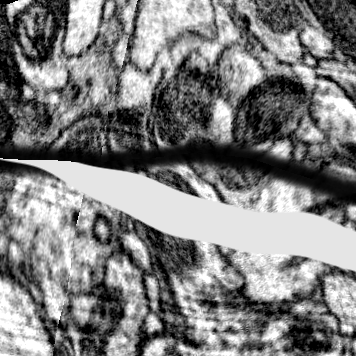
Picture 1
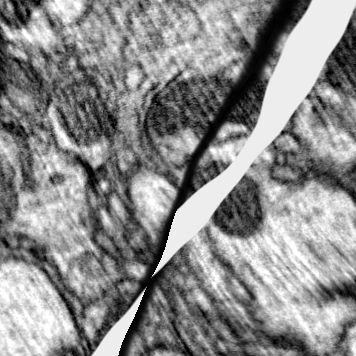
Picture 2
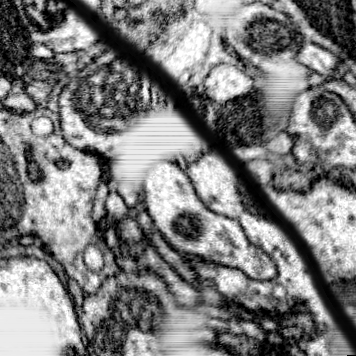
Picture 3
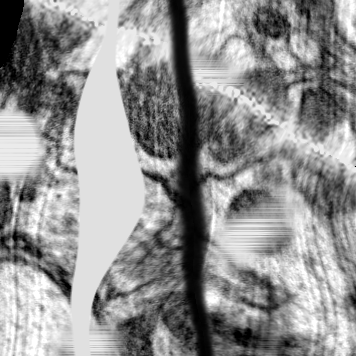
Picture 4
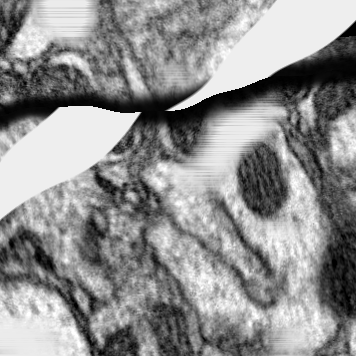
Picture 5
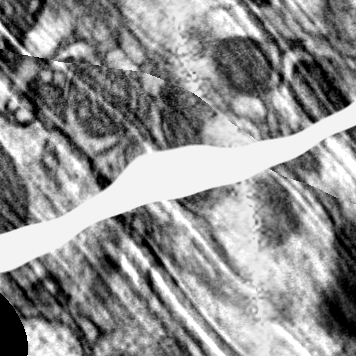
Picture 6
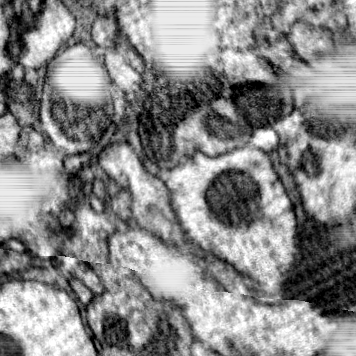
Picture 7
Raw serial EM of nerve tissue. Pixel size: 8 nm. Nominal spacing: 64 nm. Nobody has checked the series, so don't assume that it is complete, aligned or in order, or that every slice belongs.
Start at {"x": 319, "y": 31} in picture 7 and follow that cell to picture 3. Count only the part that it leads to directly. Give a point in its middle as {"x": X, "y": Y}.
{"x": 320, "y": 61}

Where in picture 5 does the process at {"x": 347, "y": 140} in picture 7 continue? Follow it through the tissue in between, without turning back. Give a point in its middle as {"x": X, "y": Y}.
{"x": 328, "y": 112}

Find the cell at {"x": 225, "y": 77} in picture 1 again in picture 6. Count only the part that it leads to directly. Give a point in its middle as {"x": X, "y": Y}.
{"x": 225, "y": 24}

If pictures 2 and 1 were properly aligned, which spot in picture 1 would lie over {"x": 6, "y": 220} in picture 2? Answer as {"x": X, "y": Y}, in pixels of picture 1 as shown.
{"x": 0, "y": 217}

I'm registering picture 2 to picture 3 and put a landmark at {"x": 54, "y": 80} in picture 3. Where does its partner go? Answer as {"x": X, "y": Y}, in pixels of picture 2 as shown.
{"x": 38, "y": 90}

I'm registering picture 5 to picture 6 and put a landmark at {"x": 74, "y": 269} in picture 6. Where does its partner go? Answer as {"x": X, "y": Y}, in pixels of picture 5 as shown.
{"x": 54, "y": 228}

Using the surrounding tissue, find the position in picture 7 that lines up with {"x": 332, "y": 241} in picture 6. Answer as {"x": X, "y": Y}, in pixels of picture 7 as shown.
{"x": 293, "y": 230}

